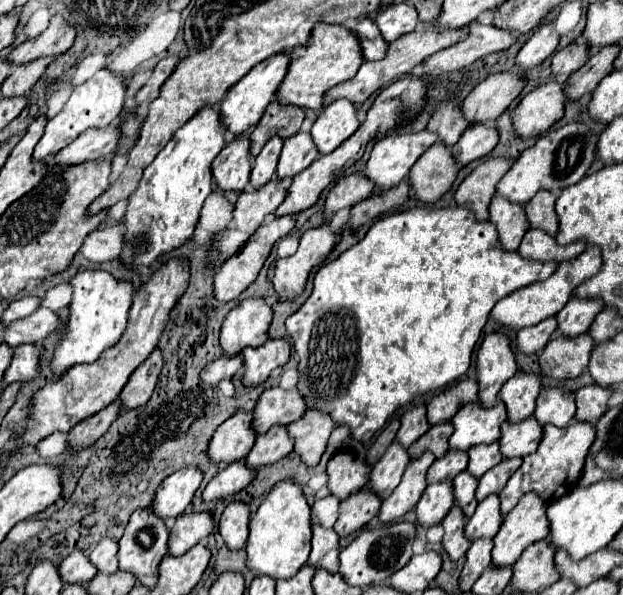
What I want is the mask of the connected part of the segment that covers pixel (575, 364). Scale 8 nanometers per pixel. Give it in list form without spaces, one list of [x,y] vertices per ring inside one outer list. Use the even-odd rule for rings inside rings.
[[[582,333],[576,337],[558,335],[540,353],[542,373],[558,381],[574,379],[588,365],[592,349],[594,339],[590,337],[590,333]]]

